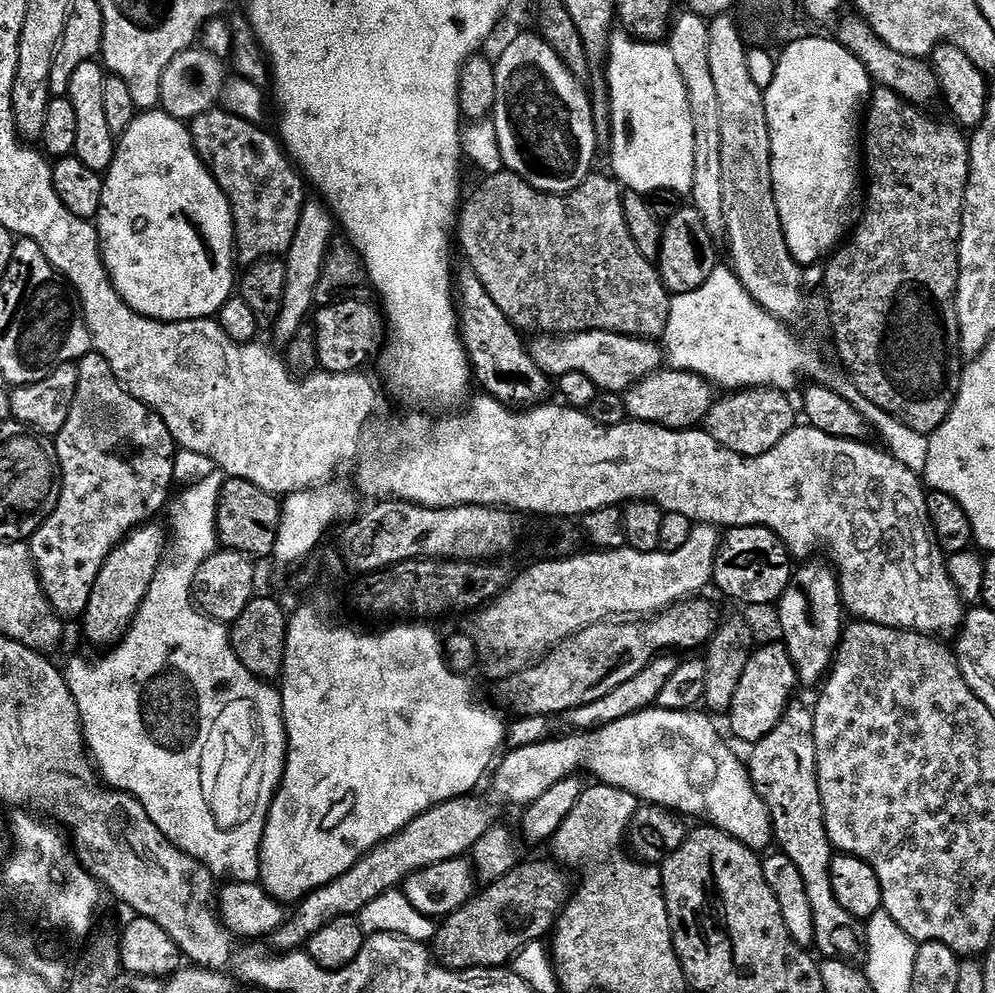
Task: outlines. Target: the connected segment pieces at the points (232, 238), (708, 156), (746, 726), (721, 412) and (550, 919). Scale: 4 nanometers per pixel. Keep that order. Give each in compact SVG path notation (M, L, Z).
M144 110L135 117L135 120L119 137L116 146L116 156L112 165L108 167L102 180L100 189L100 211L94 223L99 231L104 254L104 265L112 285L118 294L140 316L151 320L162 320L176 324L179 320L206 320L215 317L216 311L234 296L234 285L238 280L238 264L236 251L236 226L232 222L232 207L226 194L218 186L218 182L208 173L208 168L200 161L196 147L192 144L192 134L189 125L183 120L176 120L172 115L163 110Z
M691 10L675 17L666 43L678 62L678 70L686 82L690 110L694 118L694 186L690 193L691 207L702 214L714 238L725 235L722 200L722 117L718 104L717 87L710 72L708 33L709 21Z
M783 643L764 644L755 649L746 662L746 670L742 670L742 682L738 682L738 690L734 690L732 708L726 714L726 720L732 732L745 746L751 746L766 738L778 722L782 722L784 711L793 703L792 696L798 689L796 667L790 658L788 649Z
M750 388L736 390L725 396L728 396L725 400L724 397L717 399L708 412L706 431L712 435L714 442L726 450L740 456L761 456L774 450L774 446L778 446L778 442L782 442L782 438L786 438L786 434L797 427L797 405L795 408L784 397L787 395L783 391L775 388Z
M532 860L529 864L527 862L517 864L514 870L510 870L510 874L487 885L483 889L484 893L472 896L468 903L448 916L436 930L434 952L439 963L453 970L502 968L511 965L527 944L543 941L545 939L543 936L547 937L555 929L560 913L572 899L574 891L574 880L572 884L571 878L567 876L569 873L559 863L548 860Z

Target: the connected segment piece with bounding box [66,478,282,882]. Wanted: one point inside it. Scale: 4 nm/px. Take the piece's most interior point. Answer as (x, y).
(173, 682)

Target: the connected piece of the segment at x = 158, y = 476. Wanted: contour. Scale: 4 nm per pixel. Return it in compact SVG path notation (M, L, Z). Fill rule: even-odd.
M89 351L78 361L78 390L66 426L54 437L60 459L60 501L50 518L30 541L32 559L40 573L44 593L52 609L62 618L83 617L90 602L91 588L102 570L103 562L124 537L149 523L160 507L170 500L168 491L174 488L174 468L178 445L172 439L166 422L153 408L129 394L127 388L110 370L110 362L96 351Z

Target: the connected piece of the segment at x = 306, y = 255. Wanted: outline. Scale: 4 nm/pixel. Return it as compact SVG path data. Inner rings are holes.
M307 201L299 216L298 227L291 240L291 246L284 254L286 264L286 289L282 300L282 310L272 329L272 335L280 346L286 346L293 340L301 326L306 322L315 305L318 278L324 265L325 254L334 238L336 222L331 211L319 201Z

